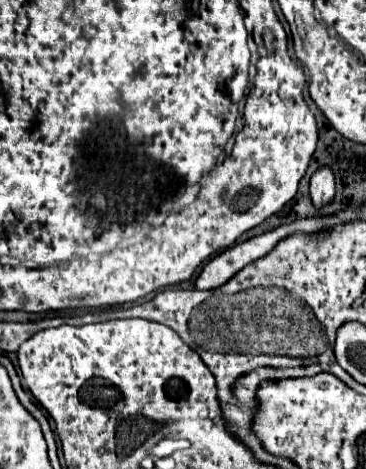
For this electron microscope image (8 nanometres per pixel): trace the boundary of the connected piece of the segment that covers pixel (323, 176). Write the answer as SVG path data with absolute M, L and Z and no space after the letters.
M321 167L311 177L309 195L311 195L311 201L317 209L321 209L323 205L329 205L335 199L335 177L329 167Z

